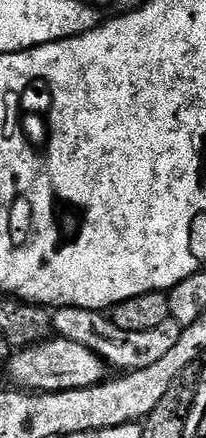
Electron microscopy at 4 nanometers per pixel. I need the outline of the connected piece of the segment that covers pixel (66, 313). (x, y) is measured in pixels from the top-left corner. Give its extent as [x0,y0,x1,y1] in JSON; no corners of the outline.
[52,307,182,373]

